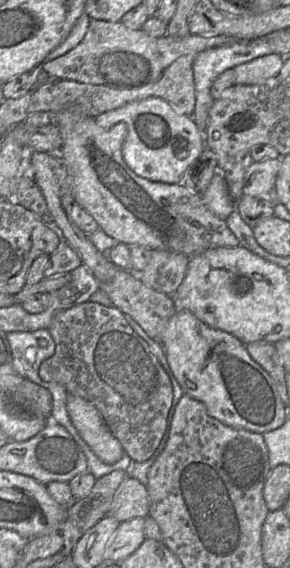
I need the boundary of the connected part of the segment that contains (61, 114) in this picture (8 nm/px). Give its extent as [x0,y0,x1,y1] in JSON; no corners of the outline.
[51,109,240,258]

